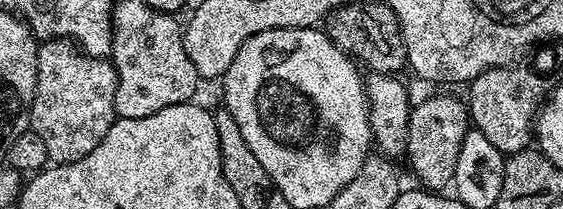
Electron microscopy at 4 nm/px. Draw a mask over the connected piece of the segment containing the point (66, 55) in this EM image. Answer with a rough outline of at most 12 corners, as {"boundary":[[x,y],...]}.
{"boundary":[[67,39],[37,49],[30,128],[54,164],[115,122],[117,71]]}

